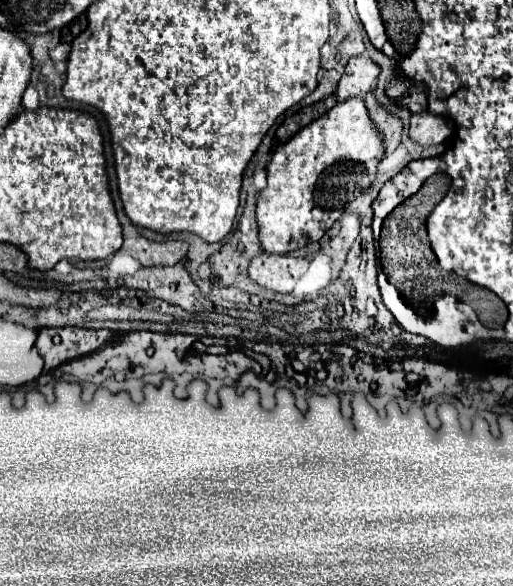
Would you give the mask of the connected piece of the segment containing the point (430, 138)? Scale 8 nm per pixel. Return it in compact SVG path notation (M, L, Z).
M416 113L410 119L410 137L420 145L438 145L450 139L454 133L450 121L434 113Z

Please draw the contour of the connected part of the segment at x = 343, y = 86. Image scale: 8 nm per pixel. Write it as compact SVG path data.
M352 57L346 63L346 71L338 83L336 97L338 101L350 97L364 97L376 85L380 73L380 65L368 57Z

